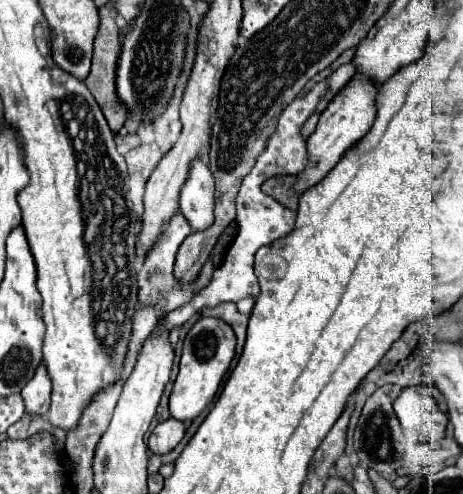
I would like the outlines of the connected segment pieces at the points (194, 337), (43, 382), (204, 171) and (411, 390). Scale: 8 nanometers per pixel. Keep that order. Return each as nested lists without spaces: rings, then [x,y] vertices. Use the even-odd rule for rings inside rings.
[[[201,316],[195,326],[189,330],[185,342],[183,342],[183,354],[181,354],[181,364],[179,364],[179,376],[173,384],[173,392],[169,398],[169,410],[171,416],[177,420],[193,420],[197,418],[215,398],[219,384],[229,370],[229,364],[235,356],[235,332],[233,328],[219,320],[219,318],[205,318]]]
[[[39,364],[35,370],[33,378],[25,384],[21,390],[23,400],[25,400],[25,410],[33,414],[47,414],[49,404],[51,404],[51,378],[47,374],[47,368]]]
[[[195,158],[191,162],[187,180],[179,194],[181,214],[189,220],[193,232],[209,228],[213,224],[213,198],[215,194],[215,180],[209,166]]]
[[[427,384],[407,386],[393,402],[405,438],[417,442],[439,442],[445,436],[447,416],[439,410]]]

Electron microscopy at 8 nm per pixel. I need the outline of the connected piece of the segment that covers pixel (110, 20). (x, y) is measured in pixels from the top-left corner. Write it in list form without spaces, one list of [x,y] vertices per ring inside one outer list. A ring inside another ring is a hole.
[[[111,2],[99,10],[99,18],[101,18],[101,26],[99,26],[99,32],[97,32],[97,38],[95,38],[93,66],[91,66],[91,72],[89,72],[87,80],[85,80],[85,84],[91,90],[91,94],[95,96],[97,104],[101,106],[111,132],[117,134],[125,126],[125,120],[129,118],[129,108],[119,100],[117,88],[115,88],[115,76],[117,76],[117,62],[119,62],[119,54],[121,54],[121,42],[119,42],[119,28],[117,28],[117,22],[115,22],[117,16],[115,16],[115,10],[111,8]]]

